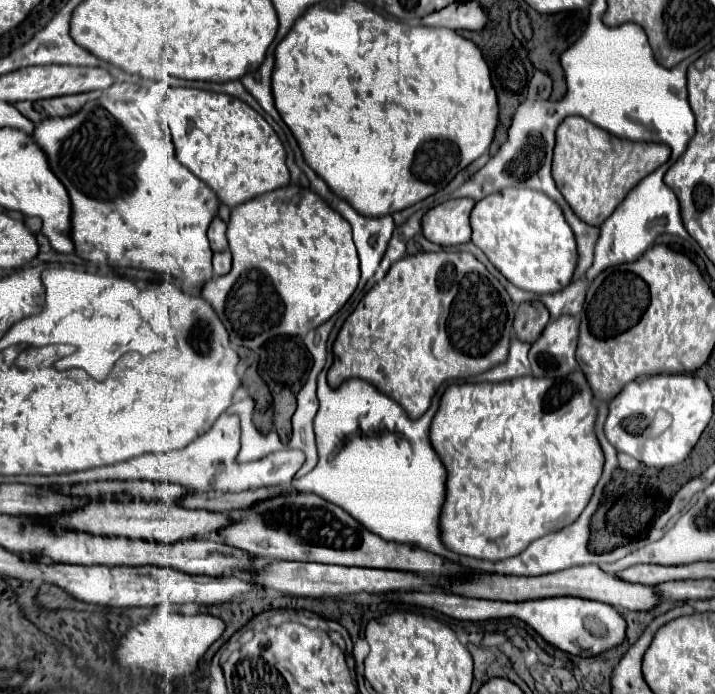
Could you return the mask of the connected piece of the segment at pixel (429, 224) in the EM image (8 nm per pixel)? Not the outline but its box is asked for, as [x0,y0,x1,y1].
[423,199,475,245]

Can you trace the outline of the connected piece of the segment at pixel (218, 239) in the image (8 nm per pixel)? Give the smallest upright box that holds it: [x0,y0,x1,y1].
[209,217,227,251]

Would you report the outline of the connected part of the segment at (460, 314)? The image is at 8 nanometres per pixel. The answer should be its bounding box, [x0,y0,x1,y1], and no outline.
[327,253,515,419]

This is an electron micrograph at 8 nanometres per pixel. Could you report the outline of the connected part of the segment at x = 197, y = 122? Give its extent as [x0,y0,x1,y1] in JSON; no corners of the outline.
[163,87,289,207]

